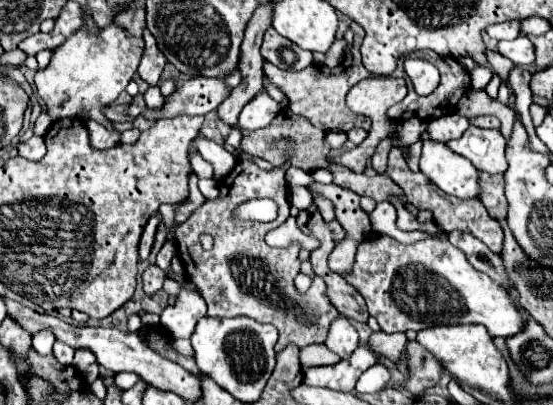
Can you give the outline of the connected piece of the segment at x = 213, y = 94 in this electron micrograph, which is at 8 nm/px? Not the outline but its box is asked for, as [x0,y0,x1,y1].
[143,77,231,121]

